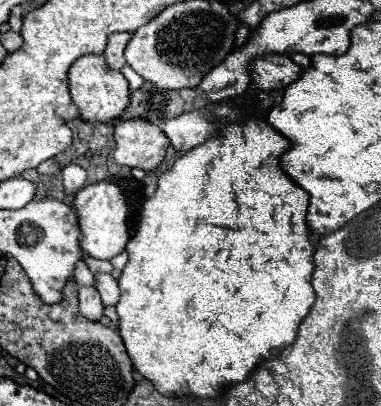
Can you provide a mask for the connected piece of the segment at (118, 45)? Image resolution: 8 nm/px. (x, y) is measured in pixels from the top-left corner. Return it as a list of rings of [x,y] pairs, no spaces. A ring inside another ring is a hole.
[[[115,32],[115,34],[109,36],[107,48],[105,48],[105,58],[107,58],[107,64],[113,70],[121,70],[127,64],[125,58],[123,58],[123,50],[125,50],[129,40],[131,40],[129,32]]]

